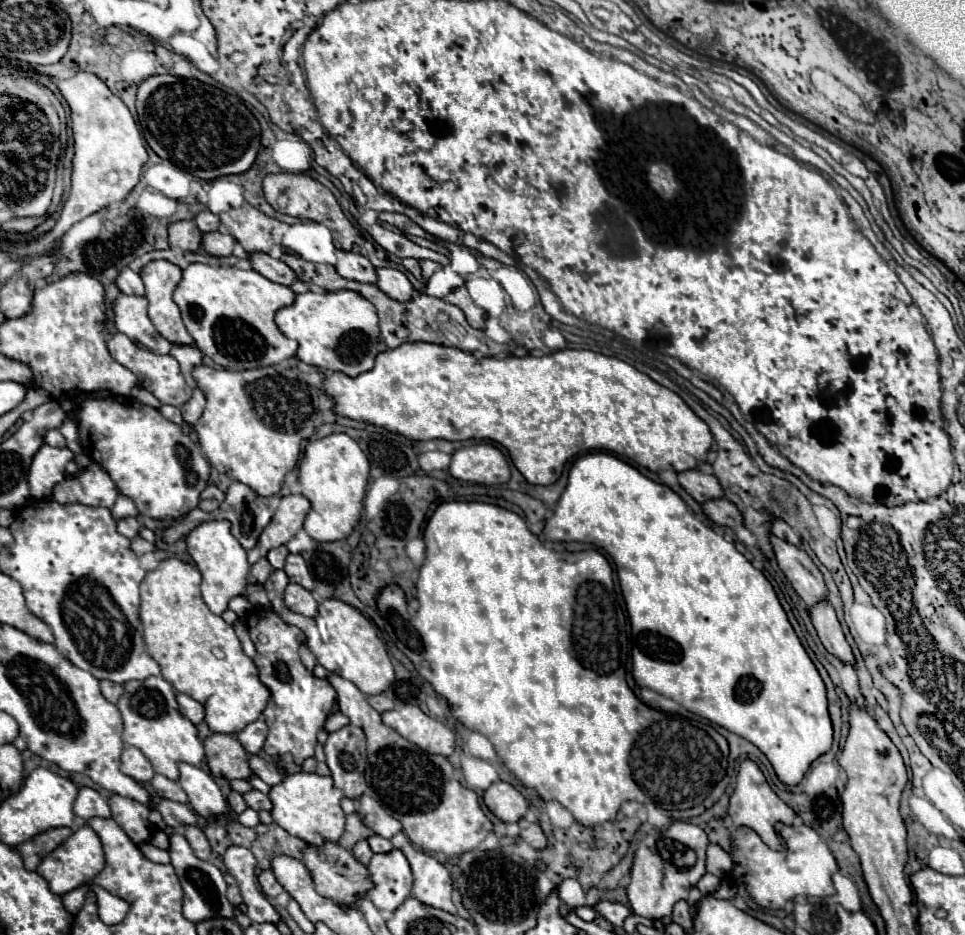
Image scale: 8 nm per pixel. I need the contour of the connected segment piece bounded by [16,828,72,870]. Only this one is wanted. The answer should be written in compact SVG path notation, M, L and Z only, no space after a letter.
M50 828L42 834L36 834L34 838L26 840L24 844L18 844L18 852L22 854L22 862L28 870L36 870L40 860L48 856L60 842L64 842L72 834L70 828Z

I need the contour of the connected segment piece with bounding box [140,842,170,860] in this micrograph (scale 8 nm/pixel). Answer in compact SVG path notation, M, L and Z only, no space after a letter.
M142 842L142 844L140 844L140 848L142 848L142 852L144 852L144 856L146 856L146 858L154 858L154 860L158 860L158 858L168 860L168 858L170 858L166 850L160 850L160 848L156 848L156 846L148 844L148 842Z

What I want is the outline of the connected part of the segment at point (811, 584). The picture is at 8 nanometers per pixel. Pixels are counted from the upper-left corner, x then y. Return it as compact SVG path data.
M770 534L770 546L774 550L776 562L778 562L780 570L784 572L786 580L790 582L794 592L808 606L826 598L824 578L822 578L820 570L814 566L814 562L810 560L810 556L802 548L788 544L786 540L776 538L774 534Z

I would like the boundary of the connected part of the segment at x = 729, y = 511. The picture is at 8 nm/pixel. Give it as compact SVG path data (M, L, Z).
M714 498L710 502L702 502L702 512L716 524L722 524L722 526L742 526L742 514L738 512L738 508L728 502L726 498Z

